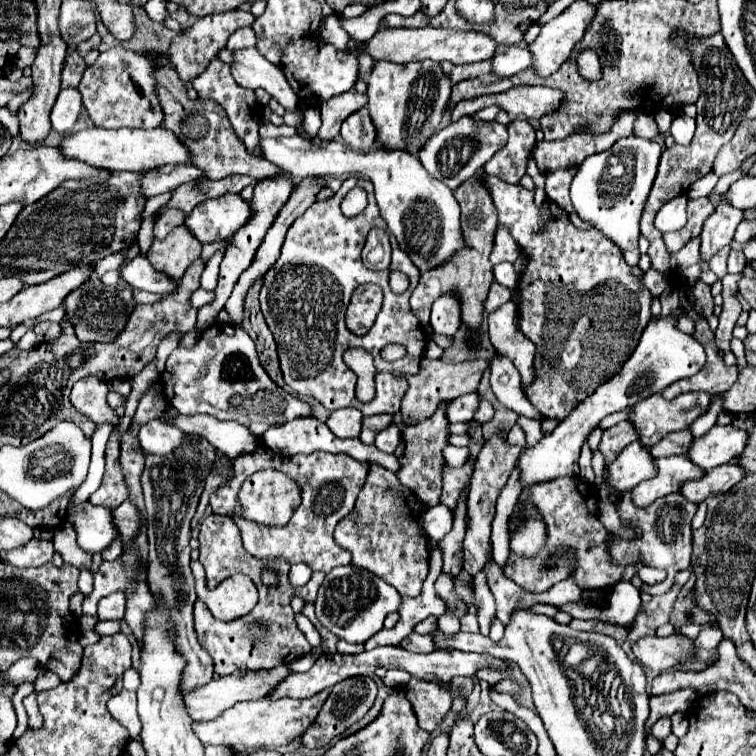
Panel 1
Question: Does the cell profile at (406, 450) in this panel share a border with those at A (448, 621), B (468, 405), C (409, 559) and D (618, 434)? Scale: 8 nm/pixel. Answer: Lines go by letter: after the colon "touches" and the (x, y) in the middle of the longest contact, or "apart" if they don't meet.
A: apart
B: touches (446, 414)
C: touches (409, 490)
D: apart

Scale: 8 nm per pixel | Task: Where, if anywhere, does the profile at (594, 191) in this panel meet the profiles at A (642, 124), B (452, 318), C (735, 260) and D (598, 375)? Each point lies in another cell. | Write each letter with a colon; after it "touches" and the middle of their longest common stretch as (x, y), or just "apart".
A: touches (643, 137)
B: apart
C: apart
D: touches (616, 245)

